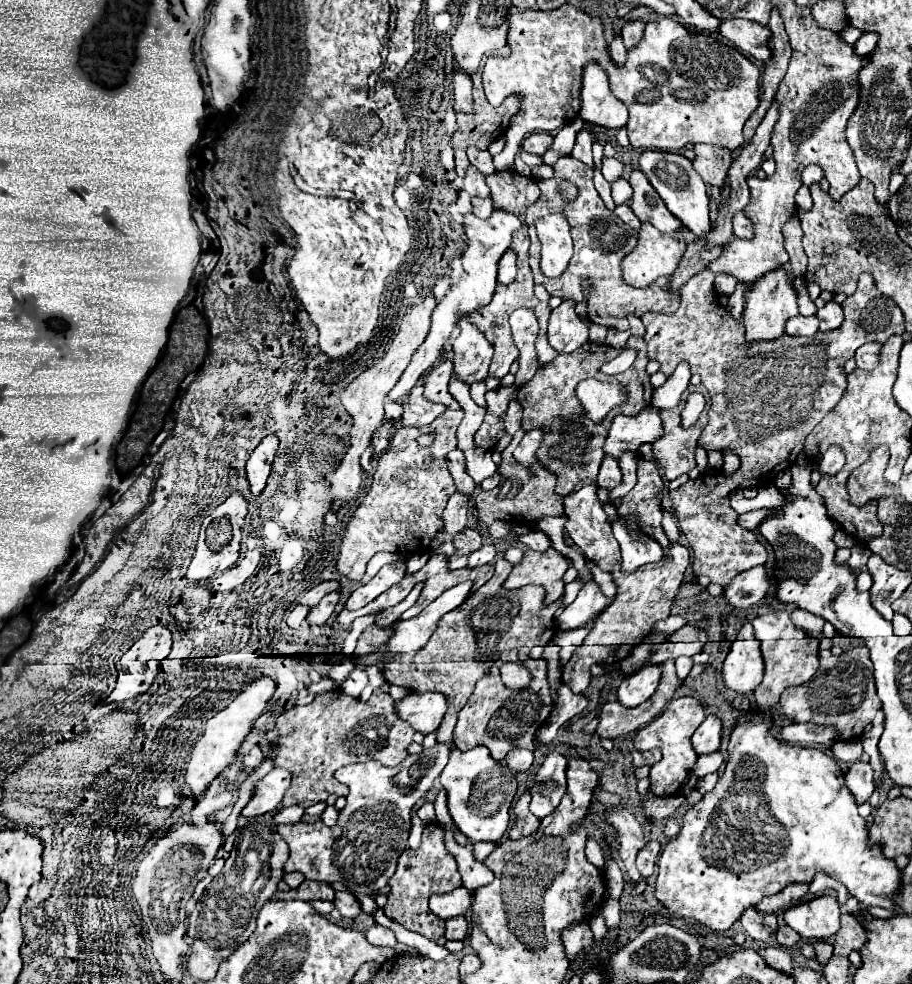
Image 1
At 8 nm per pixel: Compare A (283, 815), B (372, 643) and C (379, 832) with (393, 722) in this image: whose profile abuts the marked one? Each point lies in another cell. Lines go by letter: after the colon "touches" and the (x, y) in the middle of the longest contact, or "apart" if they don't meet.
A: touches (293, 805)
B: apart
C: touches (363, 761)

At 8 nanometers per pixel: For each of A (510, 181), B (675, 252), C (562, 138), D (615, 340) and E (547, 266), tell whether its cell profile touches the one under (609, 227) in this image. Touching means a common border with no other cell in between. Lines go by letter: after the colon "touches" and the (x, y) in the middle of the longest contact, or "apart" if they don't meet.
A: touches (538, 195)
B: touches (621, 269)
C: touches (560, 157)
D: touches (618, 329)
E: touches (570, 257)

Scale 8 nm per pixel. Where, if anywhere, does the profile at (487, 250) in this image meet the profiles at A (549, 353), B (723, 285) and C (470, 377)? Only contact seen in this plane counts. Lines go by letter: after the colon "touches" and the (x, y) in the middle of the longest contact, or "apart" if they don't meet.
A: touches (485, 304)
B: apart
C: touches (460, 317)

